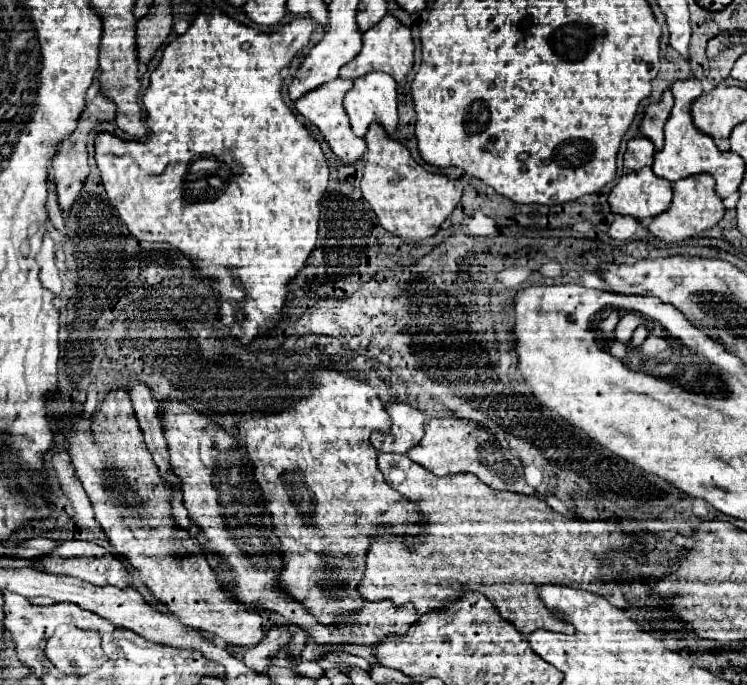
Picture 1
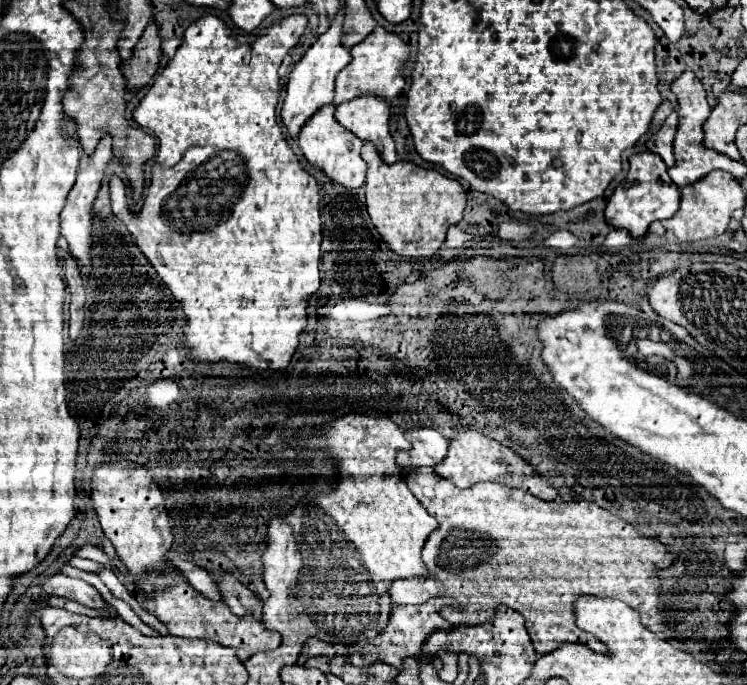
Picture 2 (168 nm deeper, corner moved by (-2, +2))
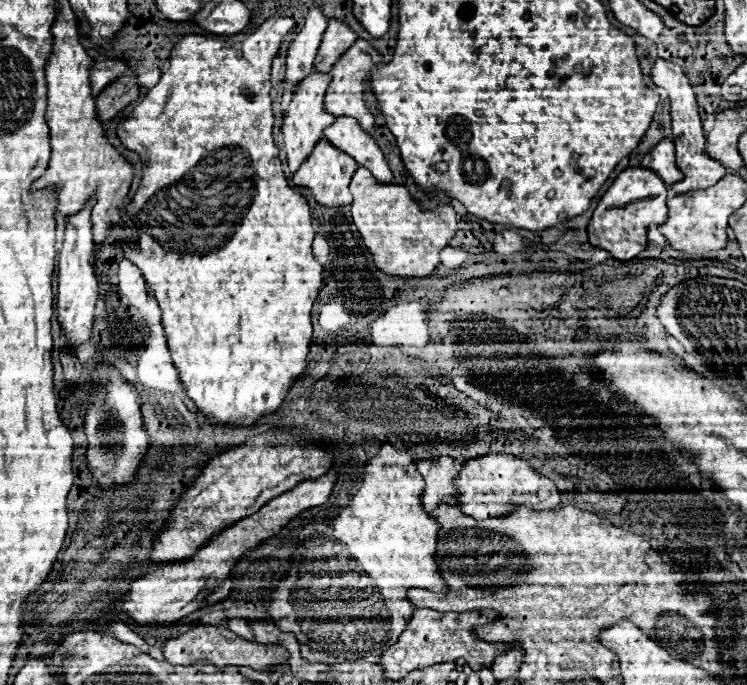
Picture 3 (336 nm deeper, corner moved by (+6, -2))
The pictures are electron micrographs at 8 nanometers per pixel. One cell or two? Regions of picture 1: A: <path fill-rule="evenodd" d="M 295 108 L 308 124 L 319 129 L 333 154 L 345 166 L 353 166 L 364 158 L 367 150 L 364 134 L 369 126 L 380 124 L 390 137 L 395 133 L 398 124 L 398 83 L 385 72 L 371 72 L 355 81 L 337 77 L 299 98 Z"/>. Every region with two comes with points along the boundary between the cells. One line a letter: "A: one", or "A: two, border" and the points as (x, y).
A: two, border (353, 81), (343, 96), (342, 108), (348, 117), (349, 127), (356, 135), (363, 137)

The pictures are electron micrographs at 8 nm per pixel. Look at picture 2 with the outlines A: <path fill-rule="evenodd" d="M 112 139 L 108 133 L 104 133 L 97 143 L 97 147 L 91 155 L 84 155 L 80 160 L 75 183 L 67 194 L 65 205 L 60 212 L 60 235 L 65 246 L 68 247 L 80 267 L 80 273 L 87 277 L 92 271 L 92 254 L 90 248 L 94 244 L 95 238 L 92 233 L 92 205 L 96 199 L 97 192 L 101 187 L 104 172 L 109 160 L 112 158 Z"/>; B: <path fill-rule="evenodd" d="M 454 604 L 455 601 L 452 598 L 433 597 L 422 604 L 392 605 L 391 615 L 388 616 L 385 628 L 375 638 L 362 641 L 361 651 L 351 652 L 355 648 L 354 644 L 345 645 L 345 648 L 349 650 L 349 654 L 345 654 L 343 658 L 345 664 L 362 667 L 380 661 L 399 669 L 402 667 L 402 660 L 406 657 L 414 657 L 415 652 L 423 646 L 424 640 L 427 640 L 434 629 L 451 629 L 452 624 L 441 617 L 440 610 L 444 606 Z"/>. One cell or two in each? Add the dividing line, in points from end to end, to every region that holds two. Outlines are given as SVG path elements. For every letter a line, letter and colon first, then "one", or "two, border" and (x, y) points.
A: one
B: one

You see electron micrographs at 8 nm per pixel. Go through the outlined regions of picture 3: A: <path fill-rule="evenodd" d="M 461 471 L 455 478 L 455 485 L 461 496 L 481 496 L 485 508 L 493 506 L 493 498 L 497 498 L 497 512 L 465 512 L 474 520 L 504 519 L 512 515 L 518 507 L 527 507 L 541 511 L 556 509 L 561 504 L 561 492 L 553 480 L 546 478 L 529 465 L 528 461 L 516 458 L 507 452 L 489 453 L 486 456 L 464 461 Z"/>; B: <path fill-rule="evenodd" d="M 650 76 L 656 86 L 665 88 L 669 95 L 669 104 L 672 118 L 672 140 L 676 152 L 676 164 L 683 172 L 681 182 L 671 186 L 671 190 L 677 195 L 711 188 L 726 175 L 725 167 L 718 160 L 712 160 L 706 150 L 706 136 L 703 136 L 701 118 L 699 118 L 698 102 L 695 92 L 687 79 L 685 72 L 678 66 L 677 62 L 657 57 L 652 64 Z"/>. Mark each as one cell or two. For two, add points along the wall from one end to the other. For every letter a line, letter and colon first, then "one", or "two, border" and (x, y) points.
A: one
B: one

